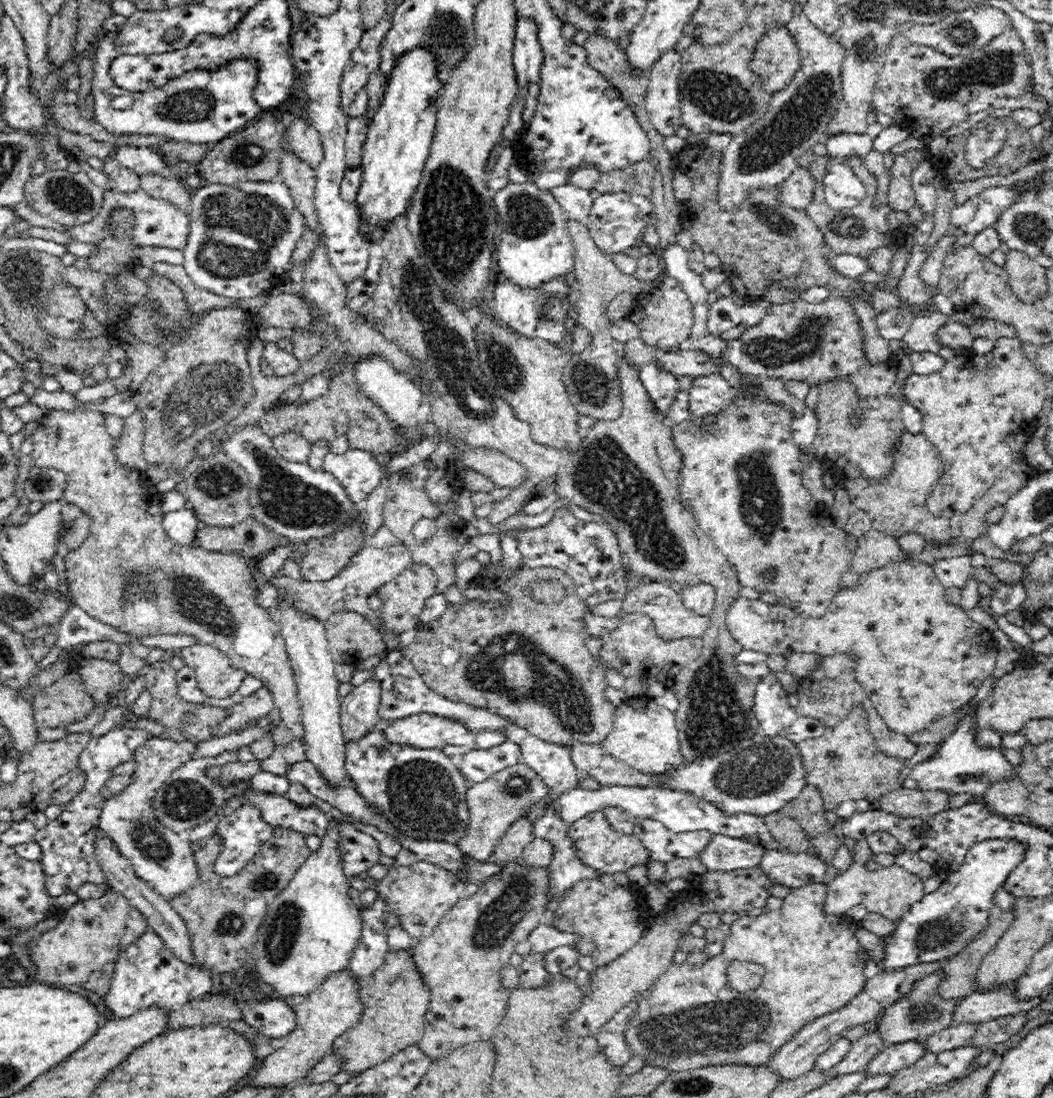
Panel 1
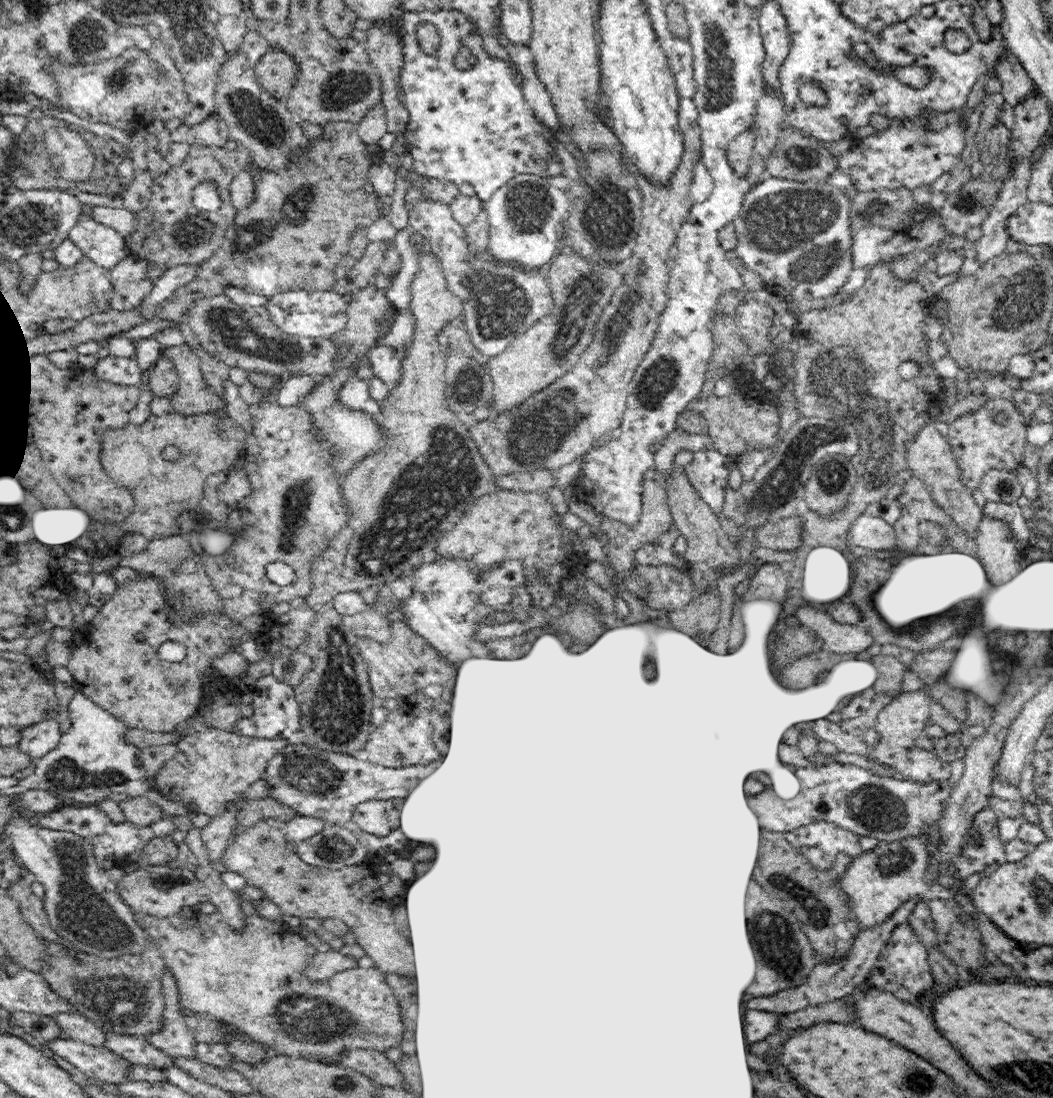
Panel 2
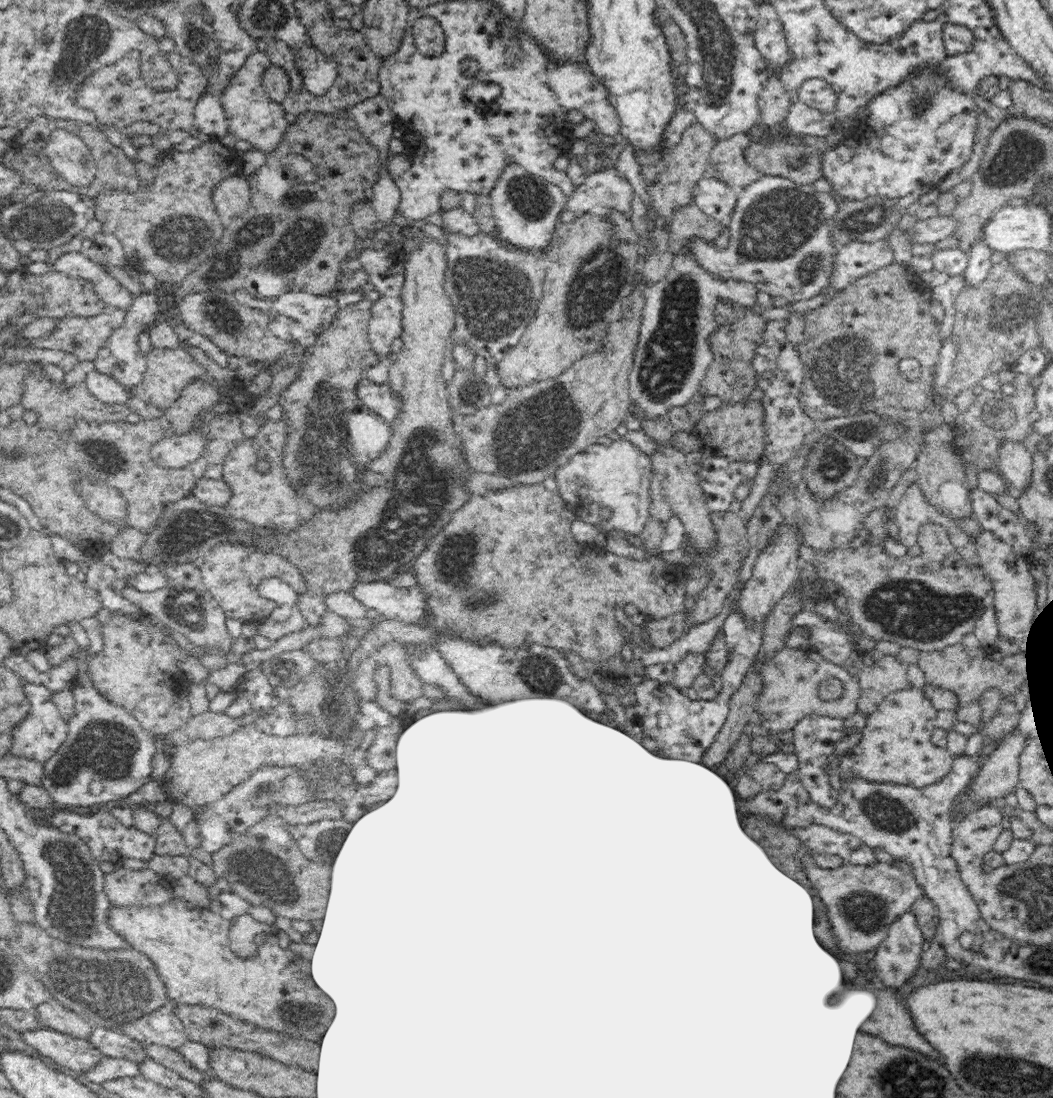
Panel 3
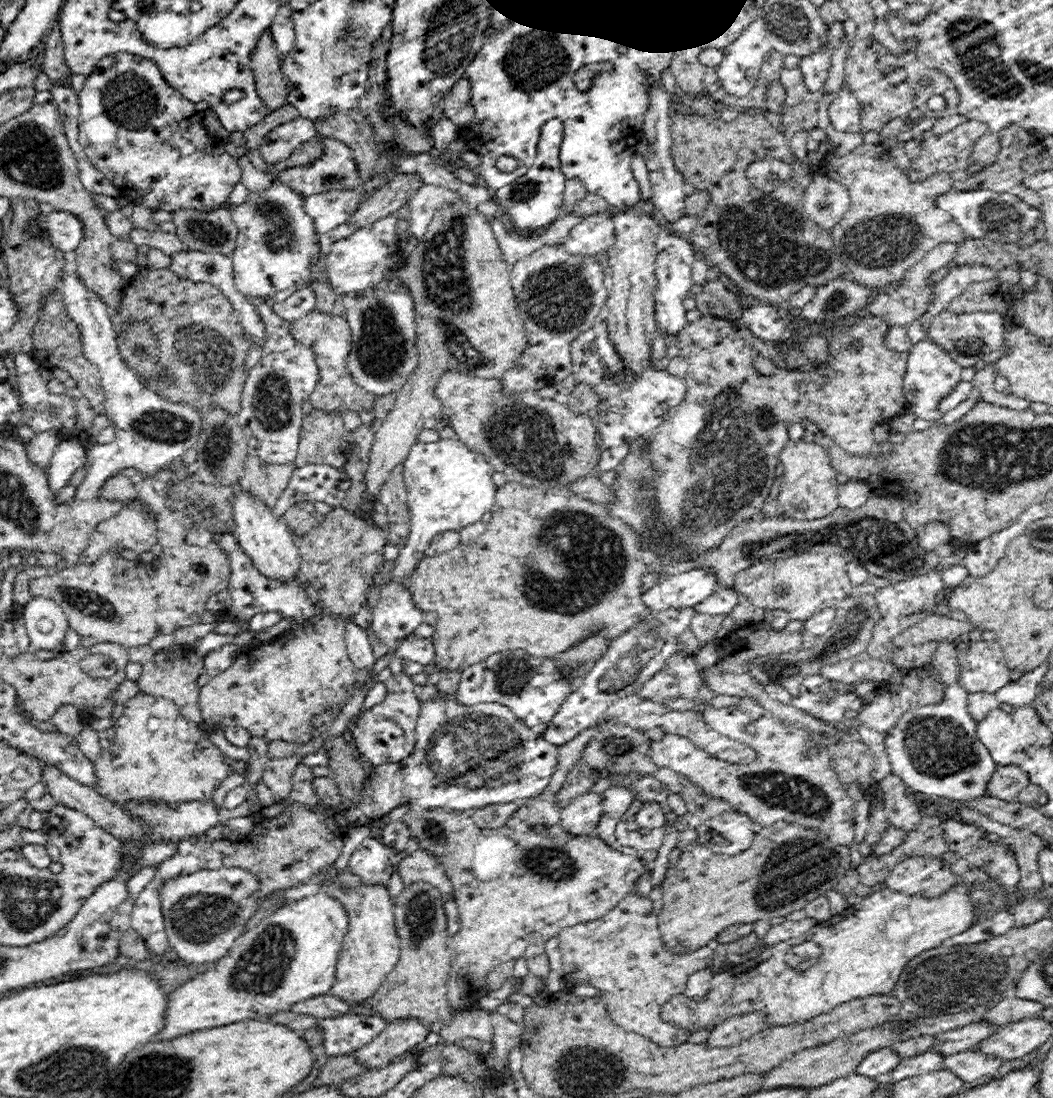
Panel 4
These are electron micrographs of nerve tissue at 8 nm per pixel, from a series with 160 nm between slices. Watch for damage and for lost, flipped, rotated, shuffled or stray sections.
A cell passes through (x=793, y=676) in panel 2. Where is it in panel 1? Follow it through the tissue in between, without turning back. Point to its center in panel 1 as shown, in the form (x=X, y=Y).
(x=215, y=678)

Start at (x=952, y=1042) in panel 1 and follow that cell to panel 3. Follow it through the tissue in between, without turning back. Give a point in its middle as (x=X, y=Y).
(x=55, y=1017)

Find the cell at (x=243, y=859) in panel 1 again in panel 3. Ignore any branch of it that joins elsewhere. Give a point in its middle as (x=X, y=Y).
(x=826, y=841)

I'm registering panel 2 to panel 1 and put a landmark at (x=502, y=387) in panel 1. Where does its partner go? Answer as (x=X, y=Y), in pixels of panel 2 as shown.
(x=550, y=387)

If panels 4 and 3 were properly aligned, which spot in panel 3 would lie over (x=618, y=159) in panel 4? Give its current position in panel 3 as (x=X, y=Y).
(x=434, y=159)

